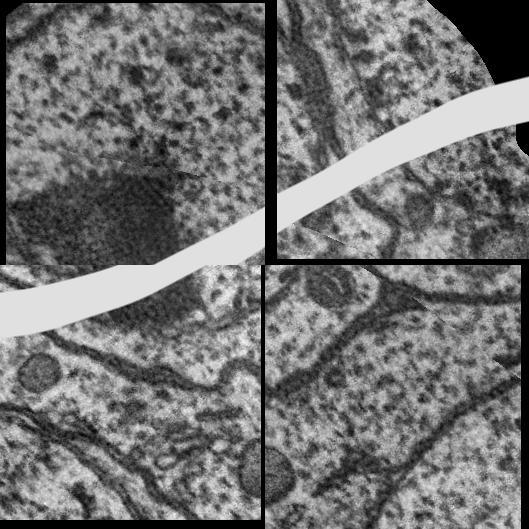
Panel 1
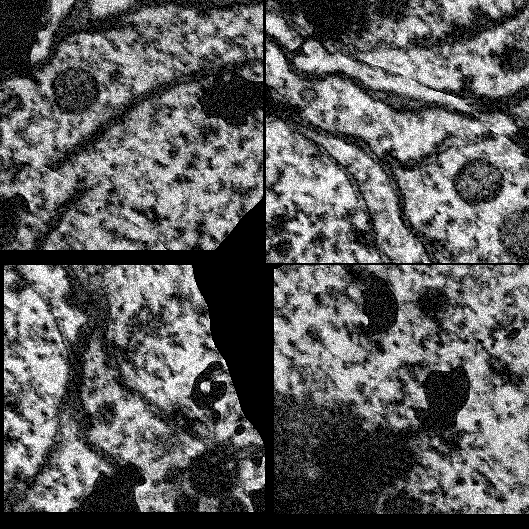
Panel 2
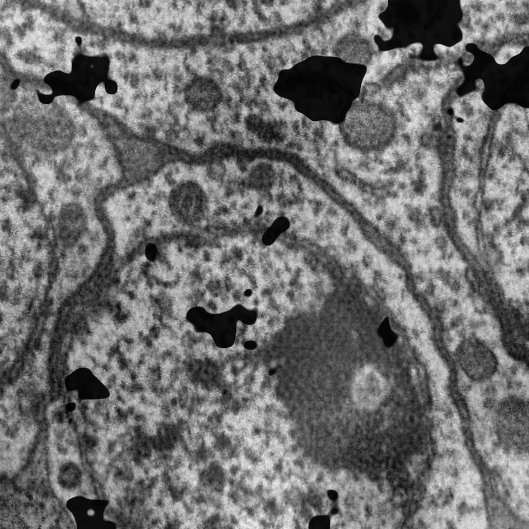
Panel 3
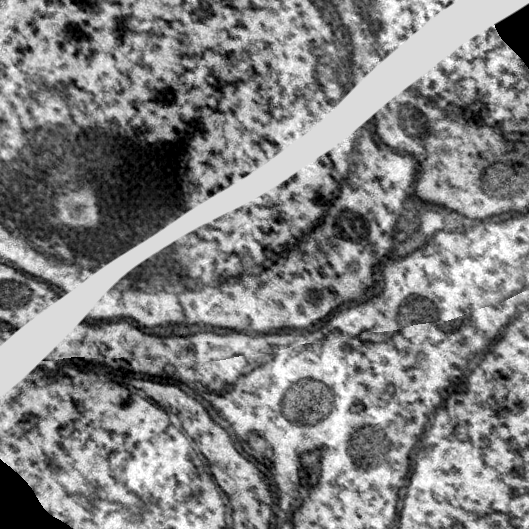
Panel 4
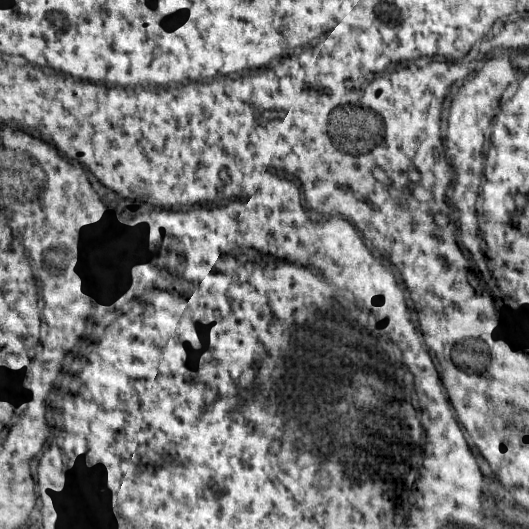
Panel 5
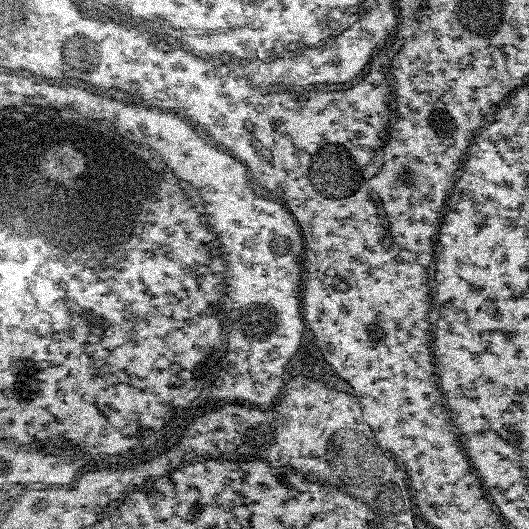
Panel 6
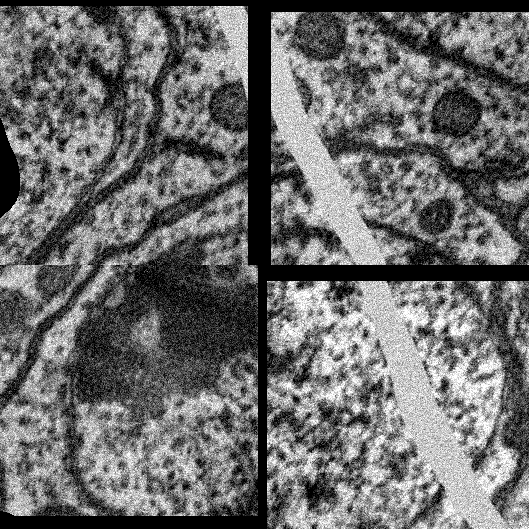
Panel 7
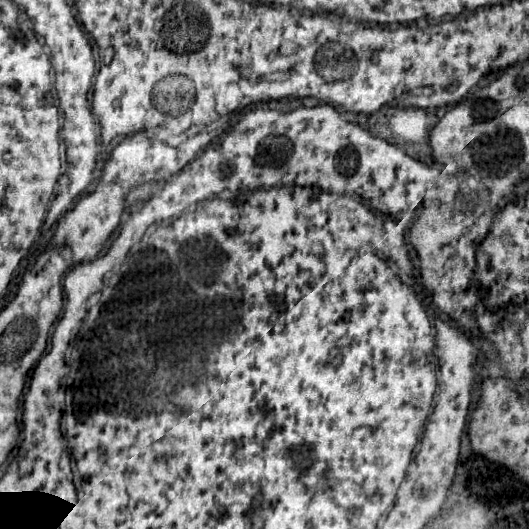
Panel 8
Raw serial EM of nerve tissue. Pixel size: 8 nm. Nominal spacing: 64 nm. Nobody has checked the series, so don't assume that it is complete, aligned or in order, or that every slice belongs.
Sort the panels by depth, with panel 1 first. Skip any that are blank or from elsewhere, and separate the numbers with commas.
1, 5, 6, 3, 4, 7, 2, 8

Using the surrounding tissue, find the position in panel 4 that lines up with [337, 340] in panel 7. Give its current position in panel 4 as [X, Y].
[234, 143]

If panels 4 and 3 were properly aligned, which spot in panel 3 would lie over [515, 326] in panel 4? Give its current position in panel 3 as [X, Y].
[165, 38]

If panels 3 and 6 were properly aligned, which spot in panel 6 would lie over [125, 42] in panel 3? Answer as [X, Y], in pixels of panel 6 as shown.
[438, 404]

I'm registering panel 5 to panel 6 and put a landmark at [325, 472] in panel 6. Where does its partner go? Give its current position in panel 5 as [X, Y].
[8, 207]

